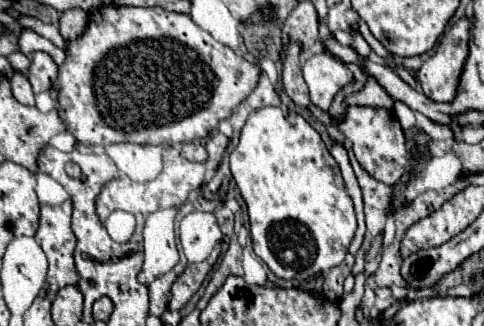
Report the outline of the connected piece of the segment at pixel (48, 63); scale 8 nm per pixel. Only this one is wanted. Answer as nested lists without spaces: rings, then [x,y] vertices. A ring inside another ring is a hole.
[[[43,51],[33,53],[33,61],[27,71],[27,77],[29,77],[29,83],[35,93],[47,91],[57,79],[57,65],[55,65],[53,57]]]

